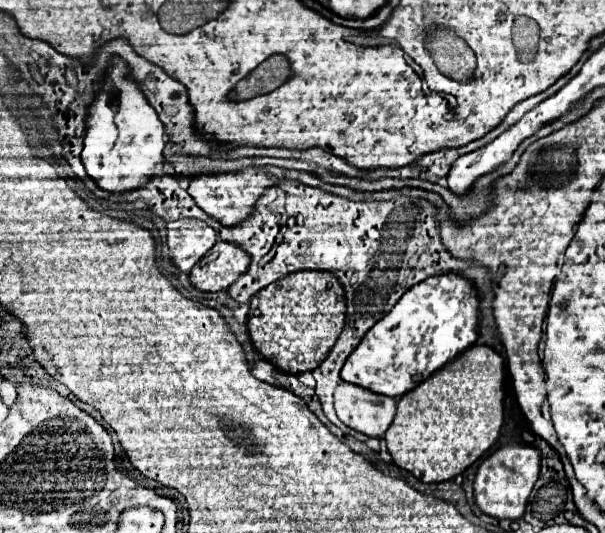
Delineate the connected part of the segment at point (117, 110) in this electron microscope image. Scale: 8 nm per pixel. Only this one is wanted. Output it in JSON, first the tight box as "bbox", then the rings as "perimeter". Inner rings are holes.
{"bbox":[82,58,164,194],"perimeter":[[[112,58],[104,90],[100,92],[100,98],[92,102],[86,122],[82,164],[98,188],[122,194],[144,188],[148,180],[158,176],[154,168],[164,162],[164,124],[158,120],[152,106],[144,102],[144,94],[140,94],[136,84],[132,84],[132,78],[128,78],[128,70],[124,70],[124,62],[120,62],[120,58]]]}

